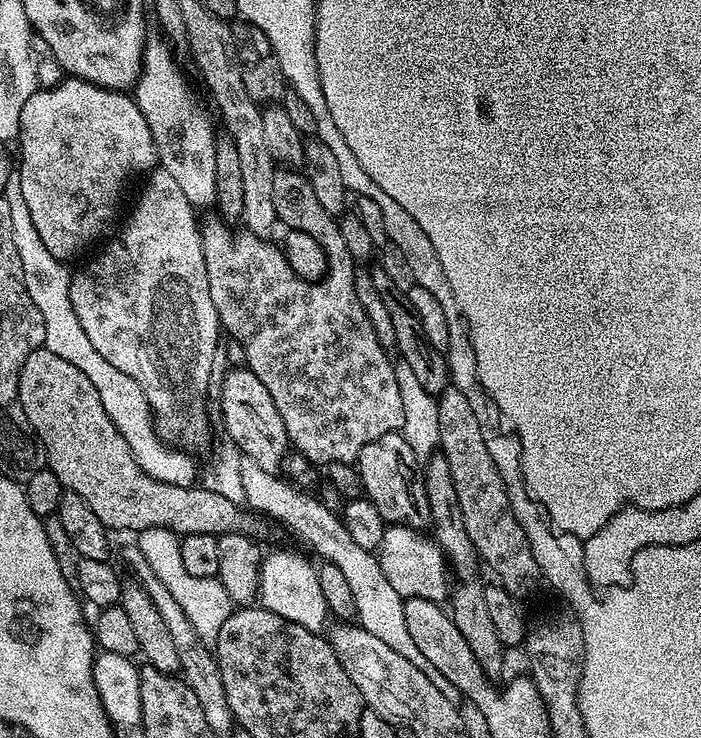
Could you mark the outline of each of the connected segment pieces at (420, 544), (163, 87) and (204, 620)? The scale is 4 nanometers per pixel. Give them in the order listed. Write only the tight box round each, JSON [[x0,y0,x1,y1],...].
[[378,526,450,602],[134,37,216,210],[134,528,234,646]]

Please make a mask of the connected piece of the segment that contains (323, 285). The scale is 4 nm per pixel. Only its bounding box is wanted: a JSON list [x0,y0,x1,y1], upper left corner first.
[200,170,403,466]

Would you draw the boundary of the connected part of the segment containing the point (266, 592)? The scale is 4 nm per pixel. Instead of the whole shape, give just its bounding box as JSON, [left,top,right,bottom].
[259,552,330,632]

